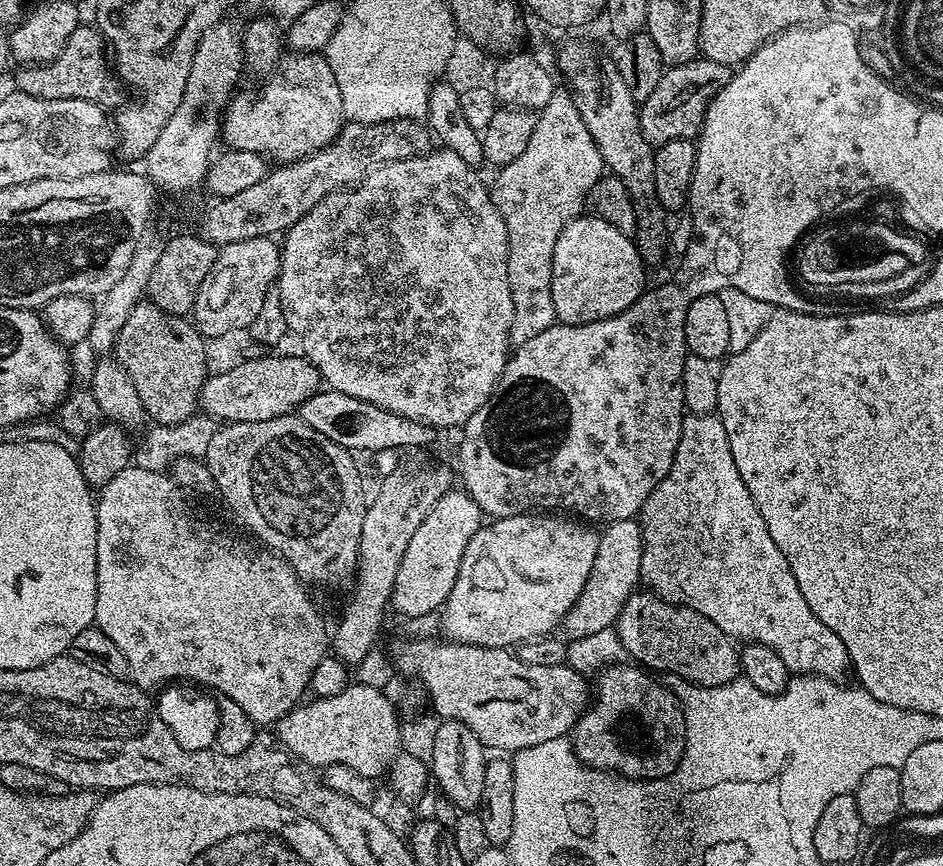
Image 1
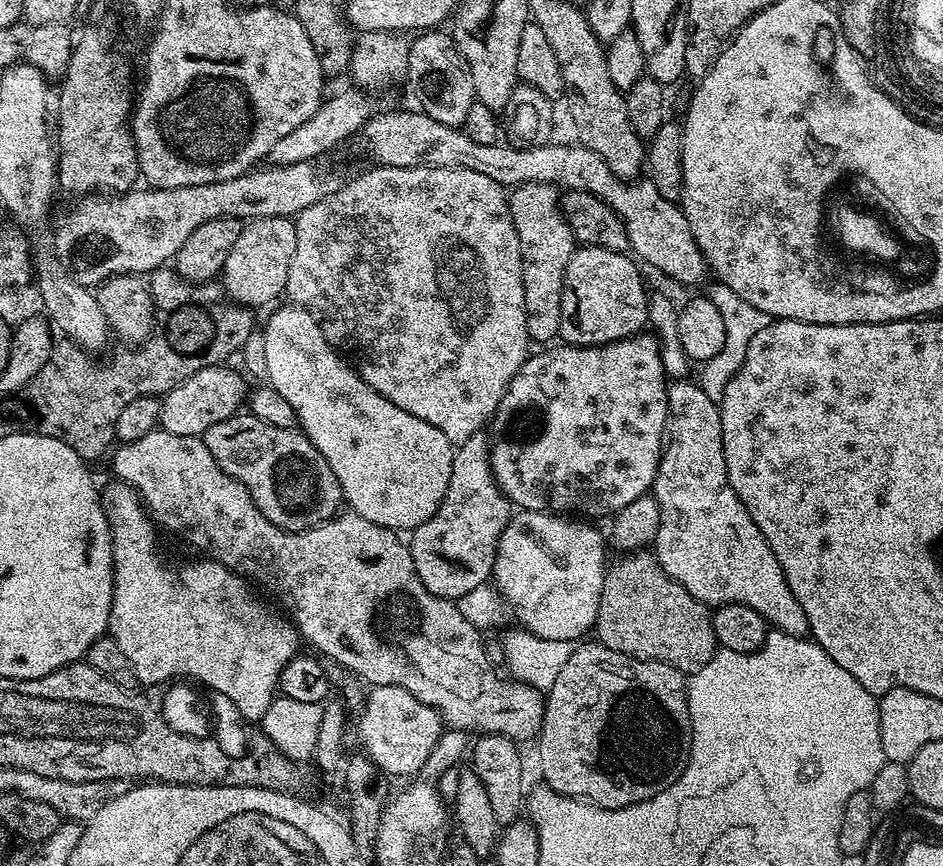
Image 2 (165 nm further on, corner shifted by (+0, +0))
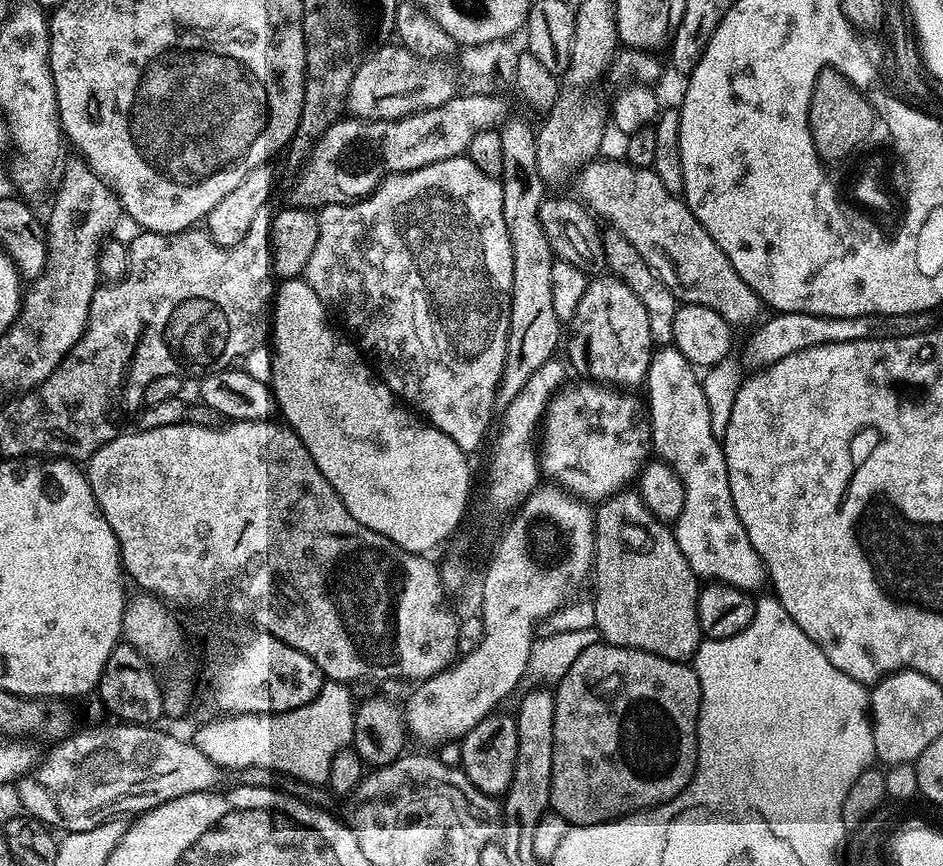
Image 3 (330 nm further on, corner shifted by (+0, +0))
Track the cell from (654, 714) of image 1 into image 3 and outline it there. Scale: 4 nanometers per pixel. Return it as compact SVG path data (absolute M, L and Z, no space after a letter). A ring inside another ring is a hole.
M603 642L586 646L578 658L570 666L555 685L554 695L554 730L552 731L552 749L554 750L554 766L550 782L551 811L558 813L569 825L605 824L607 820L619 820L622 816L630 816L633 812L642 812L657 808L668 800L673 800L677 794L692 780L696 773L696 723L700 717L700 683L695 667L691 663L678 660L667 660L642 650L619 648Z

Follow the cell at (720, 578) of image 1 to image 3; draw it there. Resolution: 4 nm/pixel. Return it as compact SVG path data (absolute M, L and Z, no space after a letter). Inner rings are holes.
M660 346L653 351L652 361L646 377L646 407L652 421L651 451L675 470L684 491L682 512L674 521L674 531L678 550L682 550L682 558L690 562L690 570L704 582L719 582L735 588L743 588L746 592L755 593L769 583L768 572L764 569L762 558L754 546L750 546L750 538L734 510L734 498L730 498L730 478L726 470L726 458L721 437L710 430L710 406L706 406L706 394L697 369L675 346Z

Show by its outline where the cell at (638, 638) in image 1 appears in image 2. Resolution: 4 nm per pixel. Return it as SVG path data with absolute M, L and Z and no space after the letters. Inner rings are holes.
M637 550L619 558L621 560L613 568L611 565L604 574L604 589L596 611L595 639L610 650L618 650L618 654L669 664L685 674L702 670L702 666L706 666L718 650L709 605L703 604L690 594L690 590L674 582L674 578L662 570L651 551Z

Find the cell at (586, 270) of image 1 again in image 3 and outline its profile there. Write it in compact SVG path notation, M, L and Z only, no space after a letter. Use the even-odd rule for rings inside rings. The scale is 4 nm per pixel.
M611 274L589 279L582 300L572 315L570 327L572 333L566 336L566 360L581 372L581 377L610 386L645 383L654 351L650 318L646 318L646 306L638 302L638 294L634 294L630 286Z

